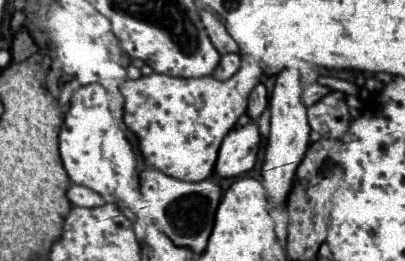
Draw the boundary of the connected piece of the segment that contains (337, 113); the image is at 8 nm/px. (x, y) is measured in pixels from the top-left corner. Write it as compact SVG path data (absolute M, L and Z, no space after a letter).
M330 91L318 103L308 107L308 123L322 137L342 137L350 127L346 95L340 91Z

